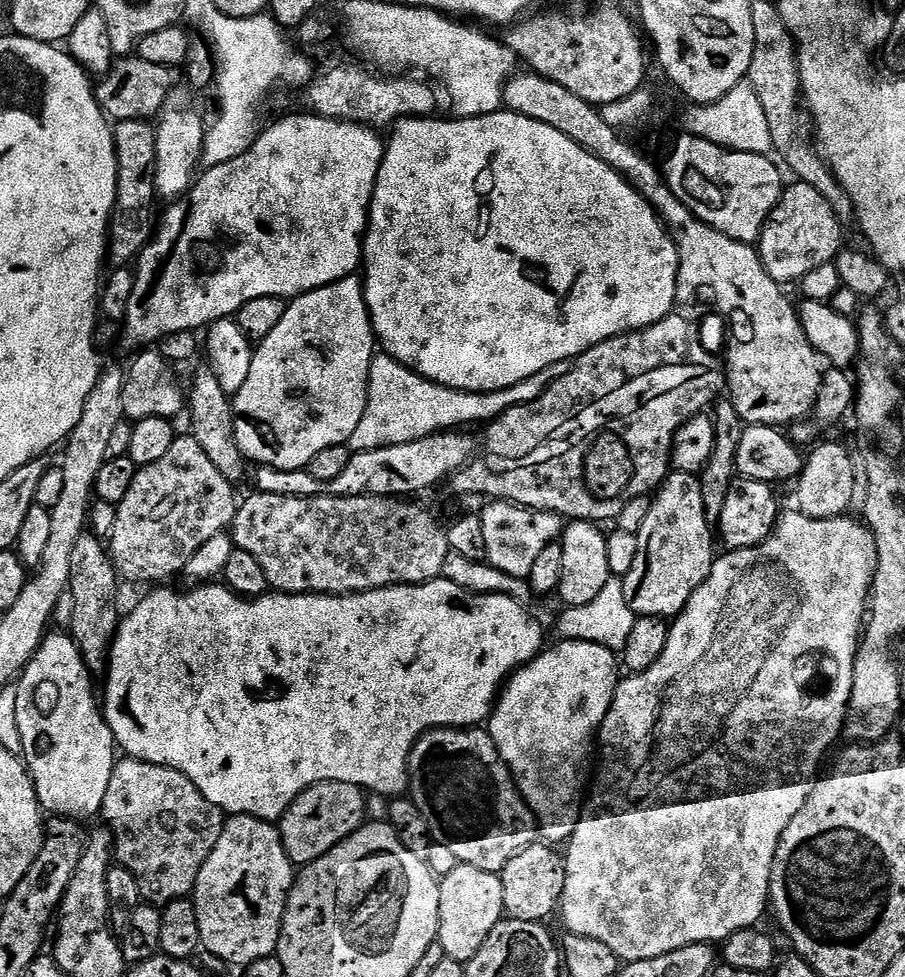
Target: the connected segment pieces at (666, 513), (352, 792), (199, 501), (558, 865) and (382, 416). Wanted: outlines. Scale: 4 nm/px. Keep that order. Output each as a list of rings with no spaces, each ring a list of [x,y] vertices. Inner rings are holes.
[[[673,471],[668,479],[660,485],[658,491],[655,493],[652,501],[652,509],[650,510],[649,518],[646,525],[646,533],[648,538],[643,541],[642,554],[634,562],[631,579],[636,579],[636,589],[632,588],[630,592],[630,599],[632,609],[635,611],[637,617],[642,616],[663,616],[665,618],[675,618],[680,615],[680,611],[690,602],[690,598],[694,594],[694,590],[698,590],[698,586],[702,586],[702,582],[706,582],[706,578],[712,572],[712,567],[715,566],[718,559],[718,551],[716,552],[716,540],[718,544],[718,536],[714,531],[714,524],[708,521],[708,512],[710,513],[710,505],[708,499],[704,497],[704,485],[699,475],[691,472],[677,472]]]
[[[352,783],[316,784],[302,793],[282,815],[278,827],[293,865],[307,866],[359,829],[366,818],[366,796]]]
[[[177,436],[163,458],[139,469],[125,500],[116,509],[117,521],[110,535],[110,551],[116,571],[125,581],[141,580],[147,586],[171,581],[168,580],[171,576],[179,577],[186,562],[190,562],[190,558],[194,558],[210,538],[231,529],[238,507],[238,496],[236,500],[236,492],[232,488],[235,488],[233,481],[222,474],[214,462],[210,462],[206,450],[202,450],[193,436]]]
[[[544,842],[530,846],[530,850],[522,850],[518,858],[512,859],[504,871],[499,873],[502,882],[502,898],[504,911],[513,920],[526,922],[544,922],[551,912],[555,913],[560,906],[560,899],[566,886],[565,857],[560,856],[555,847]]]
[[[387,354],[372,357],[372,370],[368,379],[368,405],[358,430],[348,439],[347,447],[353,452],[365,452],[375,448],[398,446],[408,442],[418,442],[427,436],[435,436],[437,432],[460,430],[464,424],[480,424],[491,422],[514,406],[522,406],[534,402],[558,378],[570,374],[573,361],[563,360],[538,374],[534,378],[526,378],[513,388],[501,392],[463,392],[435,384],[425,376],[400,364]]]

